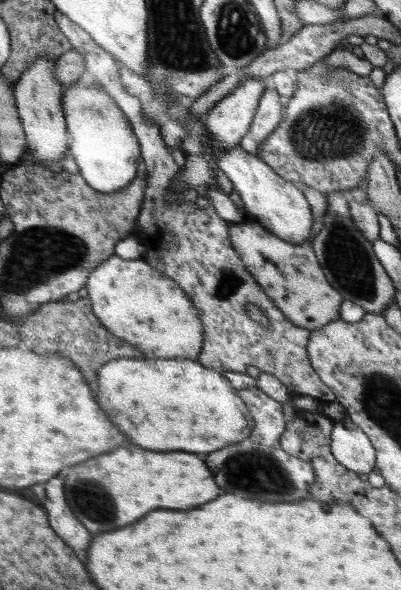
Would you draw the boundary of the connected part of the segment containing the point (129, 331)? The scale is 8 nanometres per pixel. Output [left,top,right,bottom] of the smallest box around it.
[85,256,205,360]

